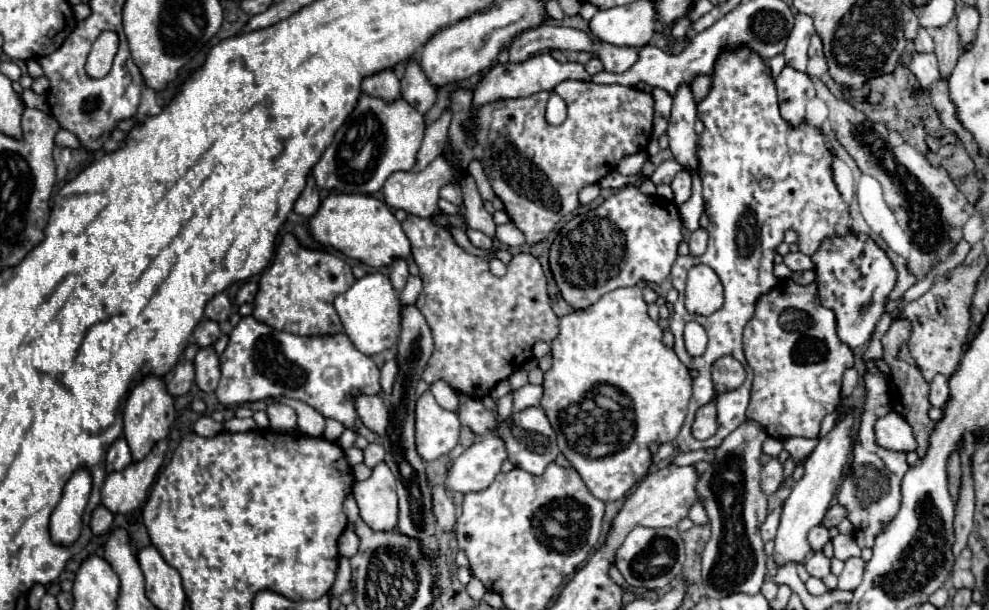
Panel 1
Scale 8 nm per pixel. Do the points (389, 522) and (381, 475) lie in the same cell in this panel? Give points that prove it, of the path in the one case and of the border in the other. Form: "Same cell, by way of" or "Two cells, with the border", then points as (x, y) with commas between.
Same cell, by way of (373, 495)

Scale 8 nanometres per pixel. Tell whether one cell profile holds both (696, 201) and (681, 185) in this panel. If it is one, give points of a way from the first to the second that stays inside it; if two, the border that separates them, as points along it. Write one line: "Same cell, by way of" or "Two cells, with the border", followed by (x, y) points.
Two cells, with the border (678, 206), (683, 205), (683, 203), (686, 203), (691, 198), (692, 177), (690, 172)

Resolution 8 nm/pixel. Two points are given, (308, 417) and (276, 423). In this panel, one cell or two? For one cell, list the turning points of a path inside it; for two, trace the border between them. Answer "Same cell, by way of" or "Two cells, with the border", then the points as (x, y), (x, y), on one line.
Two cells, with the border (274, 401), (283, 402), (285, 405), (290, 405), (296, 411), (296, 416), (298, 417), (296, 428)

